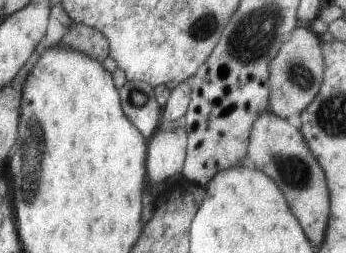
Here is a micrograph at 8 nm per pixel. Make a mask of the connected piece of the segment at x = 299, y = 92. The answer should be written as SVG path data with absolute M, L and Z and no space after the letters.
M296 26L283 43L277 57L270 63L270 72L272 75L269 111L282 118L301 114L319 93L326 73L326 58L320 37L309 28Z

